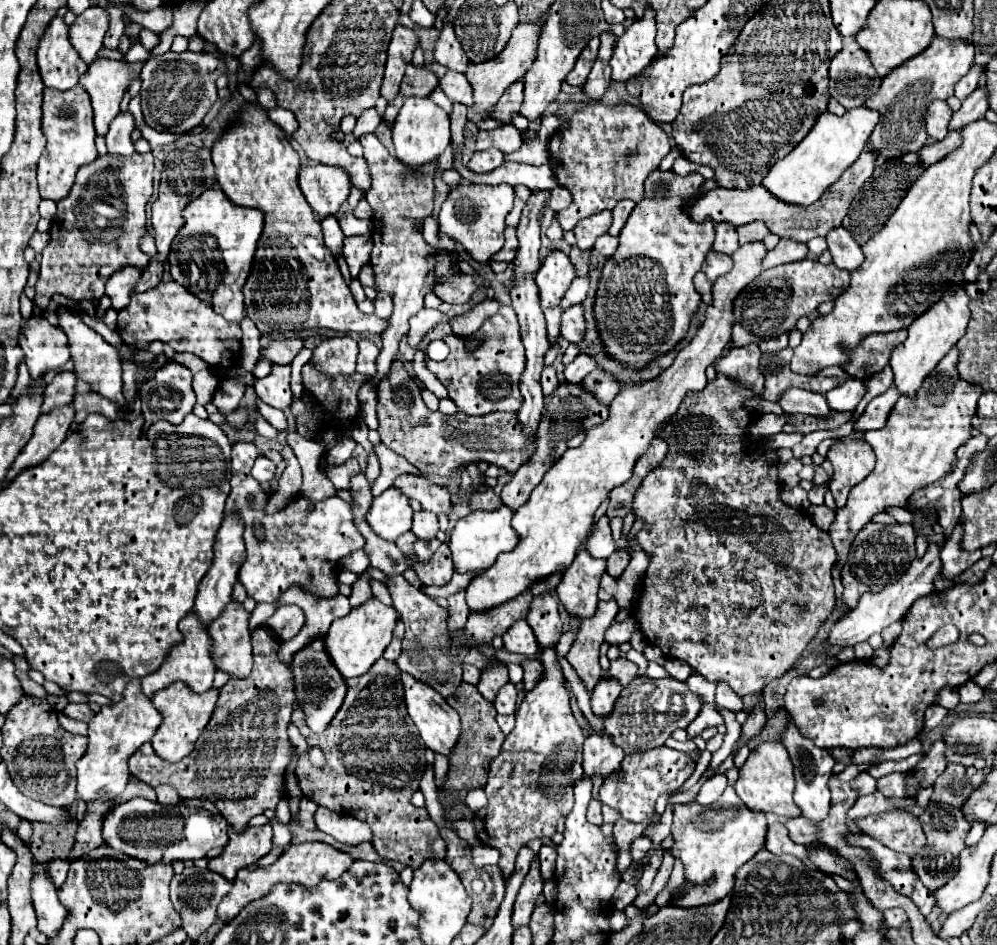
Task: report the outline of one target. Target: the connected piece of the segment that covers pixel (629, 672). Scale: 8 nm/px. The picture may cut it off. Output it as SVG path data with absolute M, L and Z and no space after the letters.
M619 656L617 660L611 662L609 670L603 672L603 678L617 678L617 682L621 686L627 686L637 674L637 666L633 662L629 662L625 656Z

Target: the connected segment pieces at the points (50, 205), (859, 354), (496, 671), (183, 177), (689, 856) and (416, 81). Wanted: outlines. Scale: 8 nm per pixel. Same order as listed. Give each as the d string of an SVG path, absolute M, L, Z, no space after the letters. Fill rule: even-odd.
M43 199L39 204L39 213L42 218L53 220L57 212L57 204L53 200Z
M907 330L867 336L855 350L849 350L849 362L845 362L843 370L861 380L869 378L871 374L887 366L891 352L905 338L907 338Z
M499 664L499 666L489 666L487 670L483 670L483 676L477 688L487 702L493 702L493 698L497 696L497 690L501 690L501 686L505 686L507 682L509 682L507 666Z
M183 146L183 148L175 148L171 150L165 160L163 160L163 172L161 172L161 184L159 184L159 194L157 200L153 202L153 216L151 216L151 226L155 232L155 244L157 244L157 256L153 256L149 260L149 264L143 268L141 272L141 280L135 286L135 292L145 292L153 286L157 286L161 282L163 276L163 264L167 262L169 250L171 250L171 242L177 236L177 232L183 226L183 208L195 200L199 194L203 194L207 188L215 186L215 168L211 162L211 152L205 148L197 148L197 146Z
M697 802L675 804L671 826L671 836L675 844L669 848L669 854L683 862L685 878L693 882L693 890L671 898L669 904L693 908L725 898L733 890L737 870L763 848L765 832L765 814L753 812L747 806L737 804L737 808L705 808ZM709 878L713 878L713 884L707 884Z
M409 64L407 72L405 72L405 78L401 82L401 90L399 90L399 96L396 96L391 102L388 103L401 108L405 98L409 96L429 96L435 88L437 88L439 80L433 72L429 72L427 68L415 68L413 64Z

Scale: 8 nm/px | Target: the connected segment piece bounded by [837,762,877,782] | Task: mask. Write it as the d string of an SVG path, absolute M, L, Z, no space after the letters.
M875 762L861 763L858 765L851 764L847 766L847 770L845 772L841 772L841 774L837 774L839 776L839 780L843 778L845 782L849 782L849 780L853 780L857 774L866 772L871 766L876 765Z

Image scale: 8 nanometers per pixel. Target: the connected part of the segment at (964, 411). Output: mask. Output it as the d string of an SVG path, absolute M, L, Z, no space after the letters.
M957 346L941 360L941 364L925 378L925 384L919 388L915 398L901 396L893 406L885 428L871 430L865 434L865 442L873 448L877 456L877 466L861 484L853 486L847 506L837 510L835 522L829 528L829 536L837 546L837 564L833 568L833 582L837 588L837 598L843 594L841 584L841 566L847 560L849 546L857 532L873 520L875 514L887 512L891 508L905 508L909 512L919 512L917 506L911 504L911 494L917 488L929 486L945 478L953 464L957 448L971 436L971 418L975 416L977 400L981 396L981 388L977 384L963 382L957 374Z

